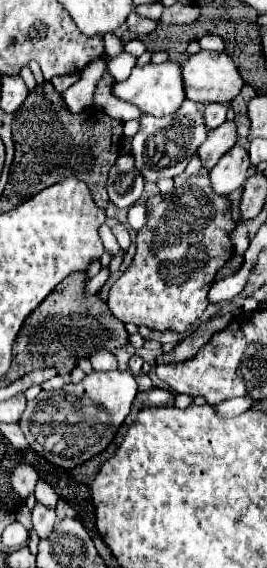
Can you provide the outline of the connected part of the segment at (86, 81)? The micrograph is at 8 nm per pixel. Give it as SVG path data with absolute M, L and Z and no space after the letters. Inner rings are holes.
M96 59L80 73L78 81L64 91L64 99L72 113L80 113L84 111L84 107L92 105L94 85L98 83L102 73L106 73L106 63L102 59Z

